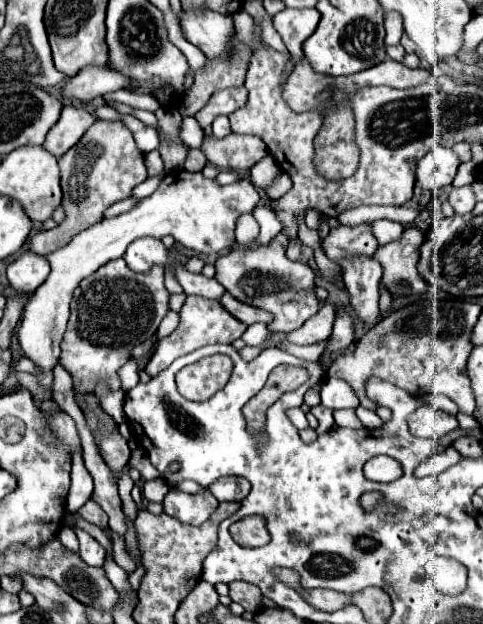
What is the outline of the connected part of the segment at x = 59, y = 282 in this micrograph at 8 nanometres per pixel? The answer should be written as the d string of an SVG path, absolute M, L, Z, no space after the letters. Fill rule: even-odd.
M185 170L165 176L159 190L155 190L149 198L143 198L133 210L101 220L89 230L77 234L67 246L49 254L51 274L29 298L17 330L23 354L41 370L37 380L43 392L51 394L53 390L53 368L59 364L61 356L61 338L69 318L69 302L73 298L73 290L85 276L93 274L109 260L121 258L133 240L145 236L163 238L165 234L173 234L179 244L201 254L217 254L225 248L231 248L235 244L235 220L241 214L251 212L257 202L259 192L247 178L241 178L229 186L221 186L215 180L203 178L201 172L191 174Z

